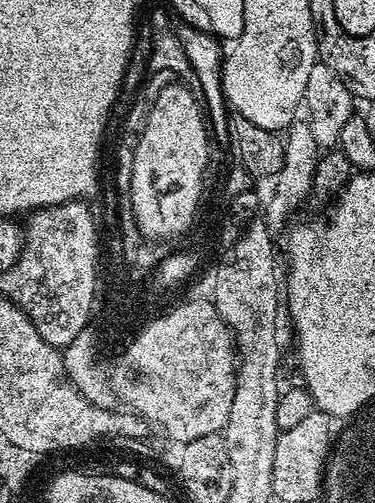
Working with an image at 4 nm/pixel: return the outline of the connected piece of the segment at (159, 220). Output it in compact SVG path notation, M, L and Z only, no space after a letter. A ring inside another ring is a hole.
M168 83L158 94L147 134L142 135L140 150L134 154L133 213L138 229L148 239L179 240L184 235L181 227L188 223L193 207L202 203L200 193L210 159L210 152L204 147L208 125L197 92L182 83Z

